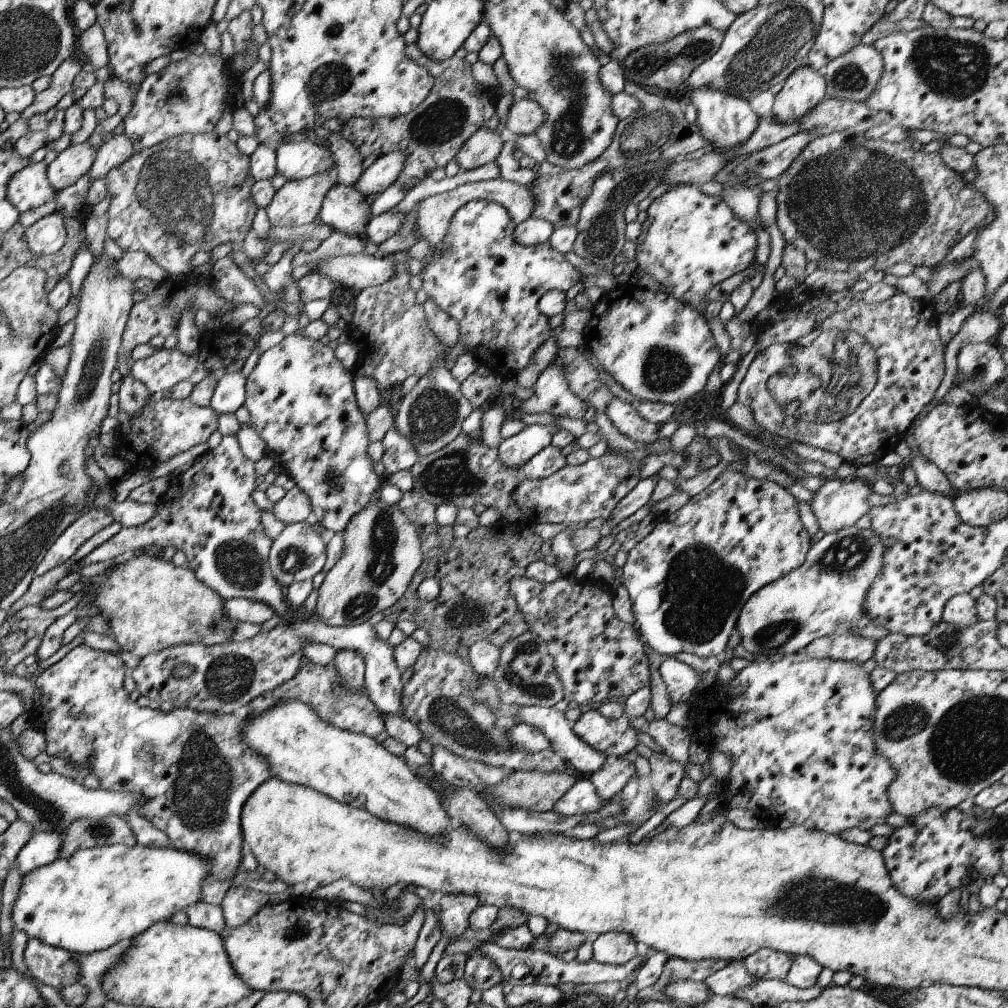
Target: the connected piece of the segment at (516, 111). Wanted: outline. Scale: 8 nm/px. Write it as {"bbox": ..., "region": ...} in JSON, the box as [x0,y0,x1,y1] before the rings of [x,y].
{"bbox":[505,100,545,136],"region":[[[513,100],[505,128],[519,136],[533,136],[545,122],[545,110],[533,100]]]}

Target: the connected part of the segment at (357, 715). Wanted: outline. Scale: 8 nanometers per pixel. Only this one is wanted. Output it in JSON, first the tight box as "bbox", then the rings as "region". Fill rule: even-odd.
{"bbox":[247,664,407,758],"region":[[[305,664],[297,670],[297,674],[287,680],[285,684],[259,694],[257,698],[253,698],[247,704],[247,718],[257,718],[261,714],[265,714],[267,710],[279,706],[279,704],[287,704],[287,702],[303,702],[305,706],[309,706],[311,710],[315,710],[315,714],[319,716],[319,720],[323,720],[325,724],[331,724],[339,730],[345,732],[353,732],[353,734],[365,734],[373,740],[377,740],[389,754],[403,758],[403,752],[407,750],[407,746],[399,744],[397,740],[393,740],[389,736],[389,732],[385,732],[385,718],[383,714],[375,708],[375,704],[369,700],[365,688],[361,690],[349,690],[345,688],[345,684],[341,682],[335,664],[329,666],[317,666],[317,664]]]}

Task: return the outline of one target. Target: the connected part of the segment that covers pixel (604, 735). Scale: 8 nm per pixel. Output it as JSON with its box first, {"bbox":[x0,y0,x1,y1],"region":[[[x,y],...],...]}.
{"bbox":[571,710,639,758],"region":[[[589,710],[583,712],[577,718],[577,722],[571,724],[571,728],[585,744],[599,750],[607,758],[609,756],[619,758],[639,744],[635,728],[631,726],[627,716],[609,720],[601,716],[599,710]]]}

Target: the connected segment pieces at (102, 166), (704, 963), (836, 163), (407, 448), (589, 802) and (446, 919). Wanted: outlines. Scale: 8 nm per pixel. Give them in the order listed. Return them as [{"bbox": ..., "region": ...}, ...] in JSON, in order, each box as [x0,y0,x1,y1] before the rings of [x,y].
[{"bbox":[89,134,133,184],"region":[[[125,134],[121,136],[113,136],[111,140],[103,142],[95,154],[93,166],[89,168],[89,182],[93,184],[99,178],[105,178],[111,170],[123,166],[131,154],[133,154],[133,146],[129,142],[129,138]]]},{"bbox":[653,958,729,992],"region":[[[671,958],[665,962],[659,980],[655,982],[653,988],[657,988],[659,992],[665,990],[667,984],[677,982],[677,980],[695,980],[695,982],[703,982],[707,976],[715,974],[717,970],[723,970],[729,962],[727,960],[701,960],[701,962],[687,962],[681,958]]]},{"bbox":[777,130,995,272],"region":[[[849,130],[847,132],[831,132],[827,136],[815,136],[811,138],[811,142],[799,152],[799,156],[791,162],[791,166],[779,174],[777,178],[777,228],[785,240],[785,244],[793,244],[795,248],[799,248],[801,252],[805,252],[805,258],[811,262],[817,262],[817,270],[831,270],[831,272],[867,272],[871,270],[885,270],[897,262],[909,262],[913,266],[927,266],[927,268],[935,268],[947,254],[949,248],[953,248],[957,242],[961,242],[973,228],[987,228],[993,220],[995,220],[995,212],[993,206],[987,204],[987,200],[983,198],[981,192],[977,192],[977,188],[971,182],[965,182],[961,178],[959,172],[951,170],[949,166],[945,166],[943,158],[939,152],[933,154],[923,154],[921,146],[913,146],[909,140],[893,144],[893,142],[885,142],[881,140],[867,140],[863,134],[855,136]]]},{"bbox":[381,428,419,480],"region":[[[391,428],[383,440],[383,456],[381,456],[381,464],[385,466],[385,476],[383,480],[387,480],[389,476],[401,472],[401,470],[409,470],[417,460],[419,454],[415,452],[415,448],[411,446],[411,442],[403,436],[399,436],[399,432],[395,428]]]},{"bbox":[553,776,607,818],"region":[[[577,776],[577,782],[553,804],[553,814],[559,814],[563,818],[569,818],[569,816],[587,816],[587,814],[593,814],[595,810],[599,810],[601,806],[605,806],[607,802],[603,802],[591,780],[585,780],[583,776],[579,778]]]},{"bbox":[419,894,479,986],"region":[[[445,894],[439,900],[441,906],[441,914],[439,914],[439,926],[443,932],[443,938],[435,944],[433,952],[429,954],[427,964],[419,970],[419,980],[423,984],[431,986],[431,978],[435,976],[435,966],[441,960],[441,954],[447,946],[449,936],[461,936],[465,932],[465,928],[469,928],[469,916],[475,912],[475,908],[479,906],[479,898],[477,896],[467,896],[467,894]]]}]

